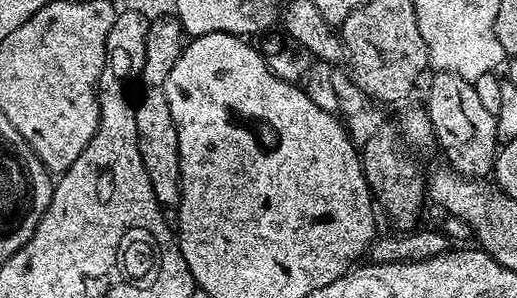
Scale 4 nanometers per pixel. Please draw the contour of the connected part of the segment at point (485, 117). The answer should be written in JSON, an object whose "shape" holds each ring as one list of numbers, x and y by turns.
{"shape":[[440,72,432,76,434,78,429,82,423,109,431,120,440,153,445,153,449,161,446,163,462,176,488,175,493,169,499,149,495,115,483,108,479,92,475,92,473,83,463,80,463,76]]}

